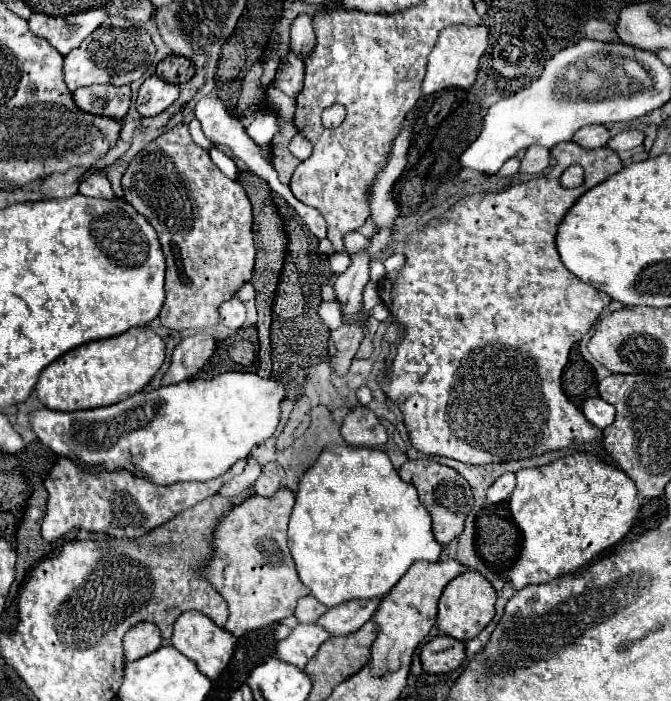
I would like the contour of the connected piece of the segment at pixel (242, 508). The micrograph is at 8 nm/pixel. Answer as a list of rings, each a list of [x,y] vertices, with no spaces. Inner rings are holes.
[[[279,488],[271,498],[255,494],[229,508],[213,530],[213,552],[201,566],[199,576],[213,584],[213,588],[227,600],[231,614],[225,630],[233,636],[265,628],[291,616],[297,600],[309,594],[309,588],[305,588],[297,576],[287,548],[287,522],[293,504],[295,494],[289,488]]]

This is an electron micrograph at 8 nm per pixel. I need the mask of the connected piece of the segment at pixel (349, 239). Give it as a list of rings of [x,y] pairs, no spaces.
[[[358,231],[345,234],[345,238],[343,239],[345,242],[345,248],[349,255],[357,252],[363,252],[369,242],[369,239],[360,234]]]

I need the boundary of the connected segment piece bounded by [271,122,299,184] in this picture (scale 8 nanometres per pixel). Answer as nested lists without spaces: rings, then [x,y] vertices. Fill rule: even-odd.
[[[285,122],[281,132],[275,136],[273,144],[271,144],[271,150],[273,150],[273,162],[275,162],[275,168],[279,172],[279,180],[283,184],[289,184],[299,160],[289,152],[289,142],[291,138],[297,134],[297,128],[293,126],[293,122]]]

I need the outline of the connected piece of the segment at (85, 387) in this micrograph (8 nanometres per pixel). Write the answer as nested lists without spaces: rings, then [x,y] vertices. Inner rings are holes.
[[[133,328],[125,334],[105,340],[93,340],[69,350],[41,372],[35,392],[41,404],[51,410],[71,412],[111,406],[141,392],[161,368],[163,358],[163,340],[149,328]]]

